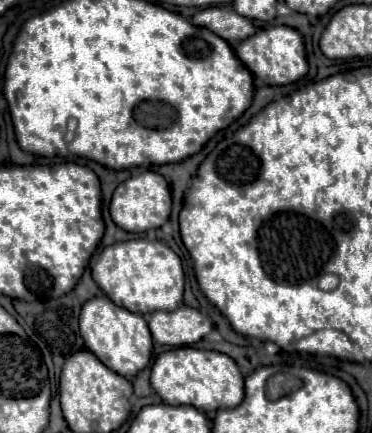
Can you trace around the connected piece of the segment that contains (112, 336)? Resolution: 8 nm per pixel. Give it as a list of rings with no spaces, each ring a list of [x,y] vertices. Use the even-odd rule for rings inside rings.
[[[107,296],[91,298],[83,304],[79,314],[79,332],[83,336],[85,348],[93,352],[103,364],[107,364],[107,368],[121,376],[133,378],[151,360],[153,338],[145,318],[141,314],[133,314],[121,306],[115,306]]]

